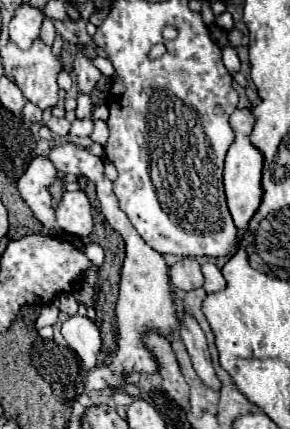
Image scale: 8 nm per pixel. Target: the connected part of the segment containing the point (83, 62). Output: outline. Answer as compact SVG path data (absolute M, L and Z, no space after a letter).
M77 46L77 56L75 56L73 68L75 68L79 92L91 92L93 86L97 84L97 80L101 78L101 72L93 64L93 58L85 54L85 48L83 46Z

